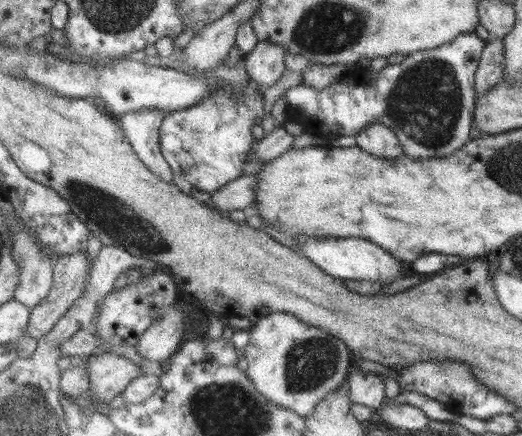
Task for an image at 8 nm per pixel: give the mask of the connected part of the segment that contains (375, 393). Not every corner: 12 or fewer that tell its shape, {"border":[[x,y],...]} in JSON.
{"border":[[354,363],[346,376],[348,397],[374,413],[383,398],[380,374],[361,372]]}

